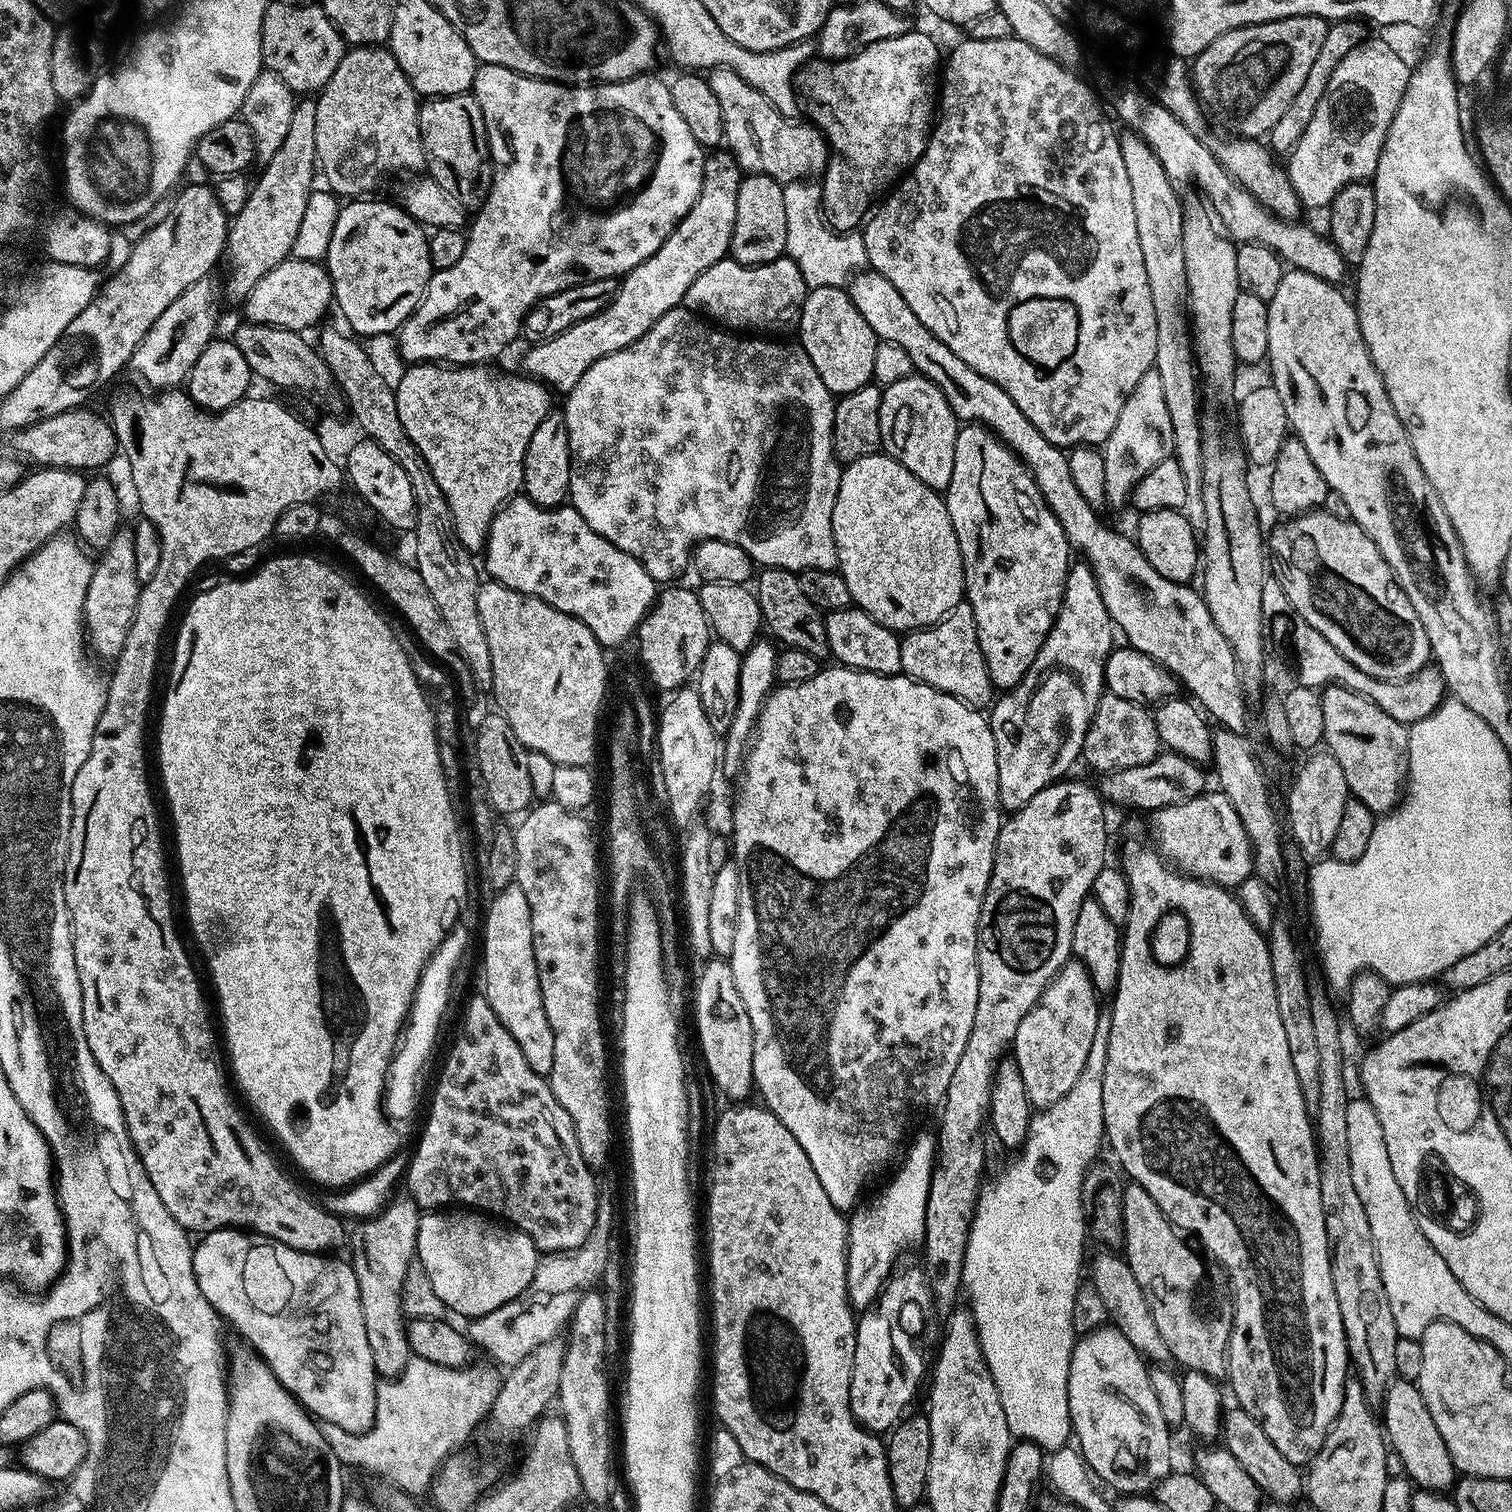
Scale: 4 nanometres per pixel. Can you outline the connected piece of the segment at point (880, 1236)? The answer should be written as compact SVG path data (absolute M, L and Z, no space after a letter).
M935 1135L920 1136L916 1141L914 1140L907 1145L902 1163L895 1169L896 1177L869 1204L861 1203L847 1217L846 1282L848 1283L848 1301L852 1303L853 1309L867 1310L875 1304L880 1291L884 1289L889 1276L893 1275L897 1267L896 1259L900 1256L900 1248L919 1249L924 1243L926 1202L932 1172L936 1169L938 1140Z

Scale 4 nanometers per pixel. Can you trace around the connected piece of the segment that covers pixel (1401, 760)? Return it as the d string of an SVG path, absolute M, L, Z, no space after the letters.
M1329 686L1320 692L1322 698L1322 719L1326 721L1323 743L1327 751L1338 758L1342 774L1346 774L1346 786L1357 801L1364 803L1372 813L1387 814L1399 805L1402 789L1408 778L1408 728L1400 724L1386 710L1367 700L1362 694L1348 688Z

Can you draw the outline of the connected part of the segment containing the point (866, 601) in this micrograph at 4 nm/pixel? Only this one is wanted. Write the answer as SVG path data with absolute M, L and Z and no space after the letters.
M877 454L843 465L832 533L838 571L850 590L852 604L892 632L907 634L918 628L931 628L965 599L962 554L945 497L937 489L918 482L893 456Z

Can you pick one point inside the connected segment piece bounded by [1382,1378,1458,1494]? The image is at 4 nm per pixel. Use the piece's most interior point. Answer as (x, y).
(1409, 1430)

